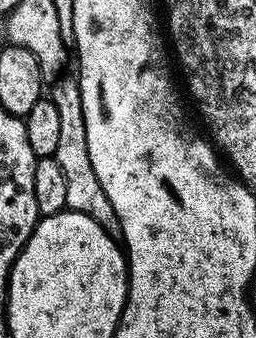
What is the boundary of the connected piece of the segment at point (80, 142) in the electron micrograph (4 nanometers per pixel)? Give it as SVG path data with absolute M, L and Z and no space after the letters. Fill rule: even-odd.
M76 79L59 81L54 86L53 92L51 92L51 98L55 102L55 107L59 109L59 146L57 147L55 159L59 162L59 167L63 169L63 175L67 177L66 209L70 212L87 214L92 220L99 222L99 226L103 226L106 232L110 234L116 233L118 227L115 210L111 206L107 194L103 194L103 186L99 186L99 178L95 178L95 170L91 166L91 154L87 150L87 130L85 129L85 119L83 118L80 83Z

